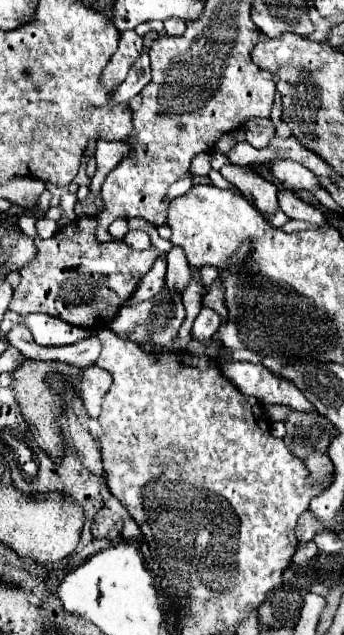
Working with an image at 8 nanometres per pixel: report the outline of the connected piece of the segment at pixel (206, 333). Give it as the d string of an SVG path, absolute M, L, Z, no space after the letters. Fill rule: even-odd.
M202 308L198 318L194 320L194 328L192 328L192 336L194 340L202 340L202 342L208 342L212 338L212 334L218 330L220 326L220 316L212 310L212 308Z

